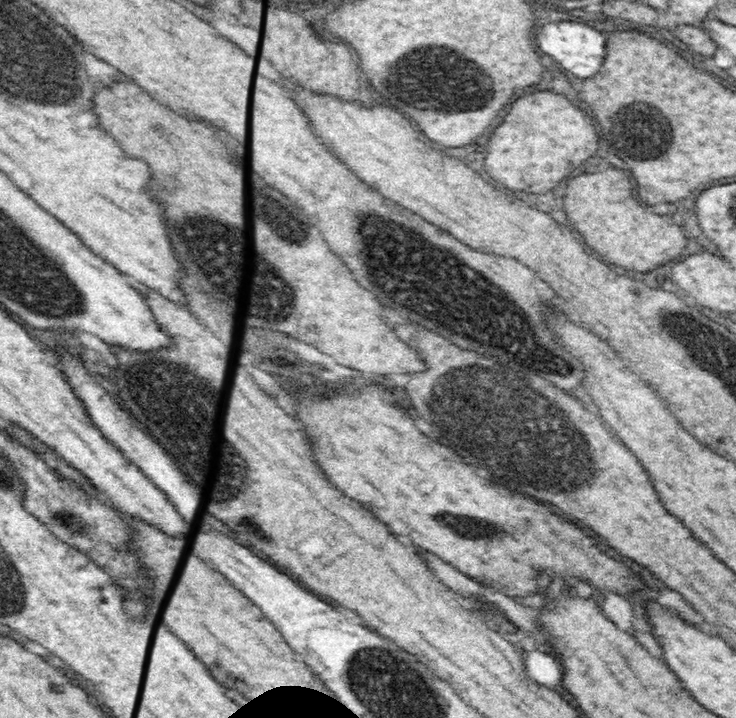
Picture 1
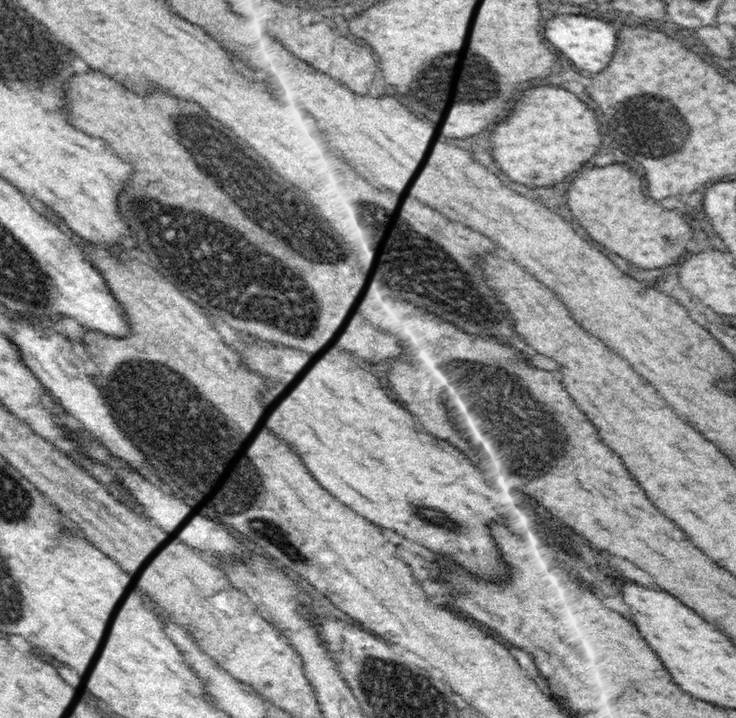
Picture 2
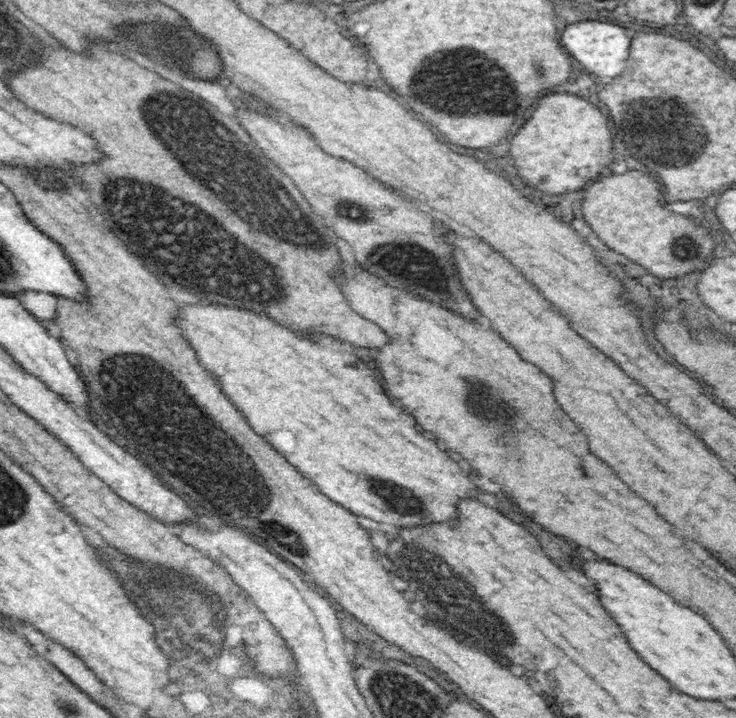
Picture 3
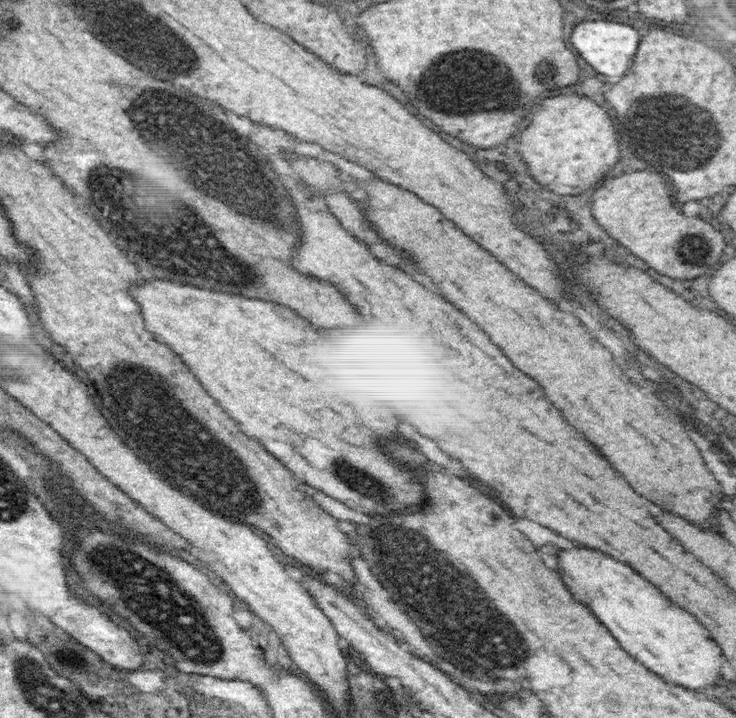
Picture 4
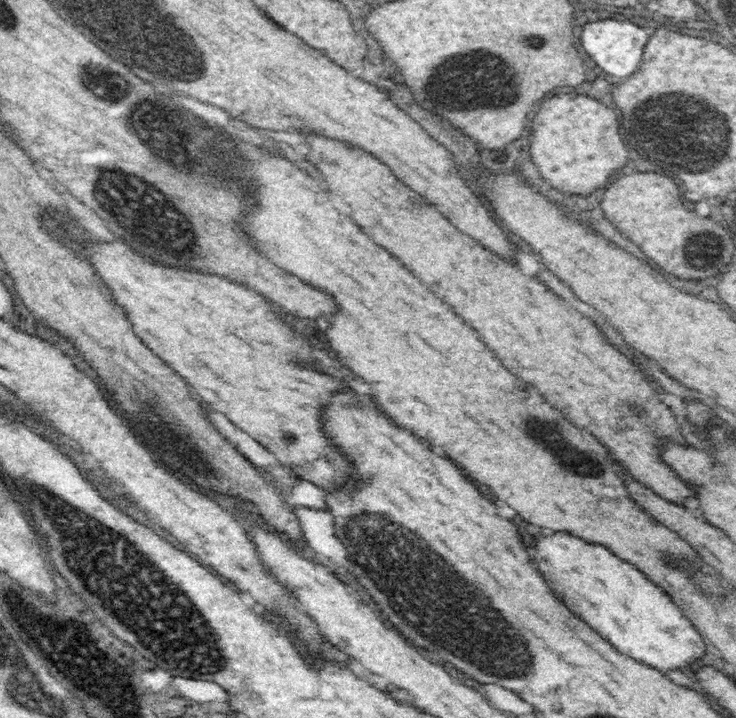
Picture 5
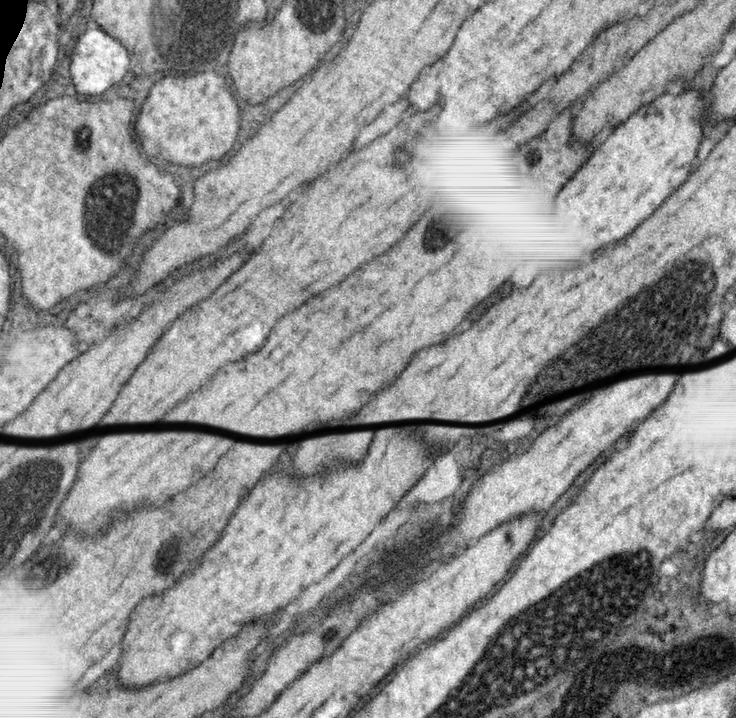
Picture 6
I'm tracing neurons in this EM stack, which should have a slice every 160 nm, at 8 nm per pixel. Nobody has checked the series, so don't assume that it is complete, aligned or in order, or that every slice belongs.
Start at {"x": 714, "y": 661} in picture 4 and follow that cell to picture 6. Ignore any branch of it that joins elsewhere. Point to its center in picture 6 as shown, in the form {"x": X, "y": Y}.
{"x": 644, "y": 160}

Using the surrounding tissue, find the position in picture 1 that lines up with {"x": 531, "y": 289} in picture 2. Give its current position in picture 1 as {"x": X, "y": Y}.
{"x": 536, "y": 295}

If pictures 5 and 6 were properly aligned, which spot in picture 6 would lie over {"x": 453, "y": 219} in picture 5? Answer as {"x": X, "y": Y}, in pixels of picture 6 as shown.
{"x": 245, "y": 263}

